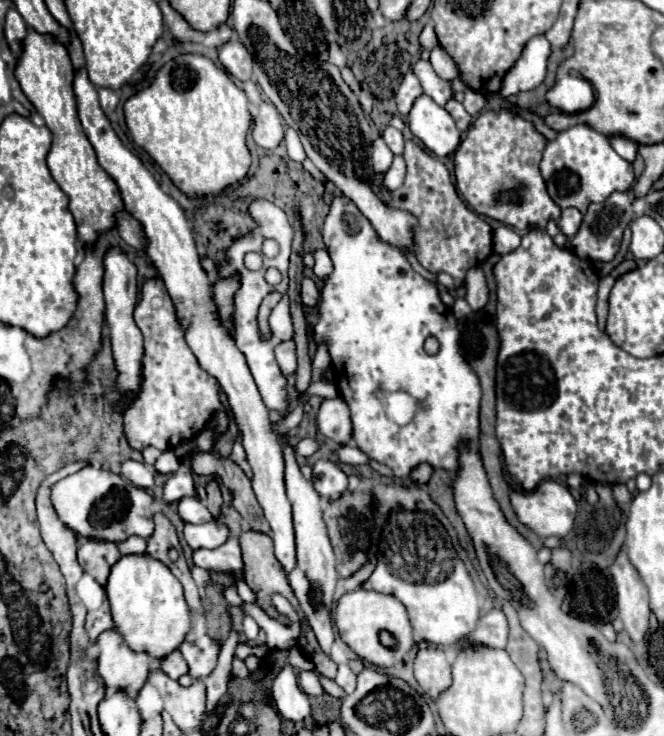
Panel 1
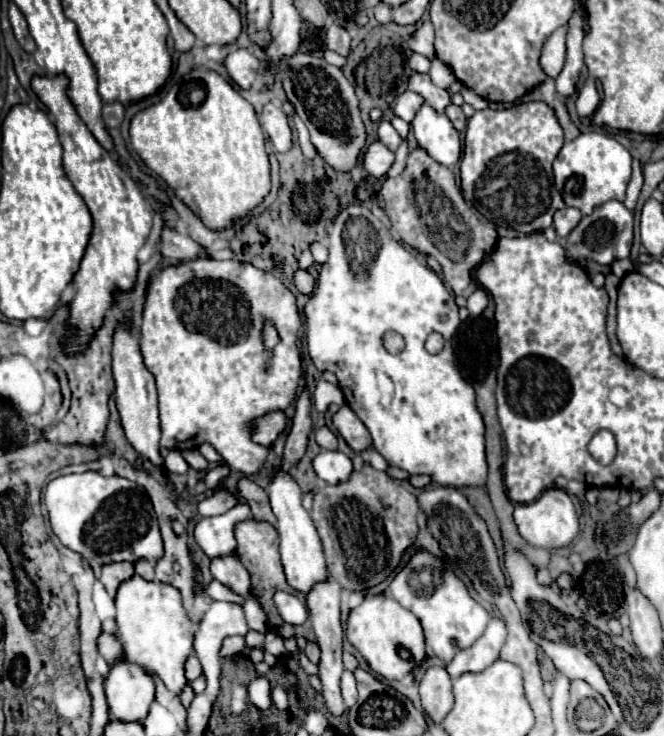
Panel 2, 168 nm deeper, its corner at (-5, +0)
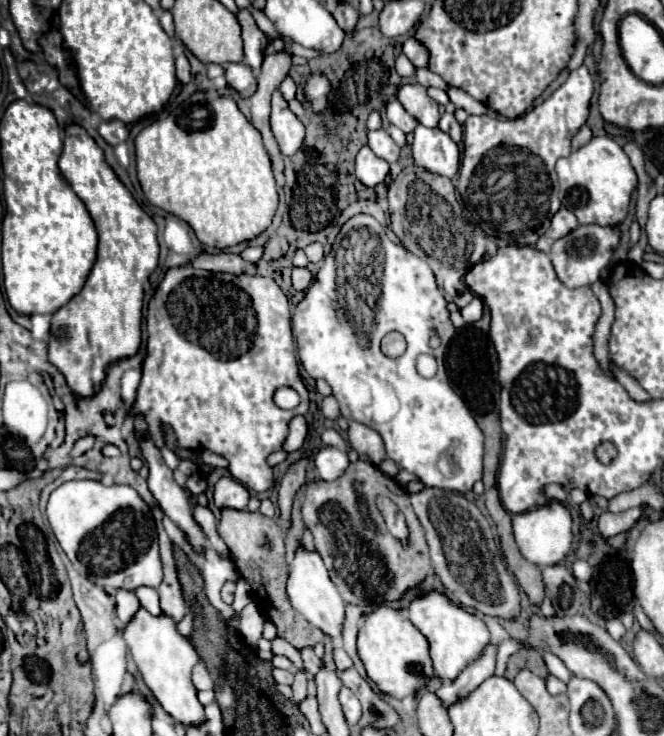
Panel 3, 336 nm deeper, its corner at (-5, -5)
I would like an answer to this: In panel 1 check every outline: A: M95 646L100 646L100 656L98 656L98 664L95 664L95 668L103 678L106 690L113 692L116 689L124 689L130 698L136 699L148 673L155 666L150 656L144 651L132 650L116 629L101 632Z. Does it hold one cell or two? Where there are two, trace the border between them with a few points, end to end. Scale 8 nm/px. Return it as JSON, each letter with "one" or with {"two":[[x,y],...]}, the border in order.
{"A":"one"}

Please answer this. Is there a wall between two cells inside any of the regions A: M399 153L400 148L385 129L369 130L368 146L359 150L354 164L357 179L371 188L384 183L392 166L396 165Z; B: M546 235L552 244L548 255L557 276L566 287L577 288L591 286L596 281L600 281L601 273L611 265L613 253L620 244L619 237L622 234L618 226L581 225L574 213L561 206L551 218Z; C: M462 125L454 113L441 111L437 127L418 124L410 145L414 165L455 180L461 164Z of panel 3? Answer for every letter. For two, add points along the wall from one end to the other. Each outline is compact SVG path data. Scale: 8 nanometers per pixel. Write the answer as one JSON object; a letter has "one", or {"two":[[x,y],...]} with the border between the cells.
{"A":{"two":[[367,146],[380,157],[392,165]]},"B":{"two":[[580,224],[563,236],[551,241]]},"C":{"two":[[437,126],[449,135],[460,145]]}}

